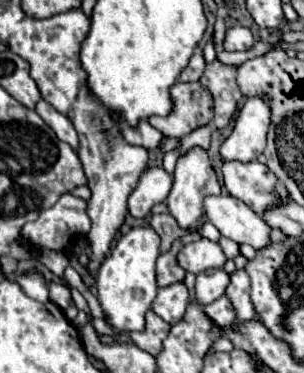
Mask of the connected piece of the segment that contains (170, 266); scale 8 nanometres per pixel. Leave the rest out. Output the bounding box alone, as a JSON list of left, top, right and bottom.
[157,240,185,288]

